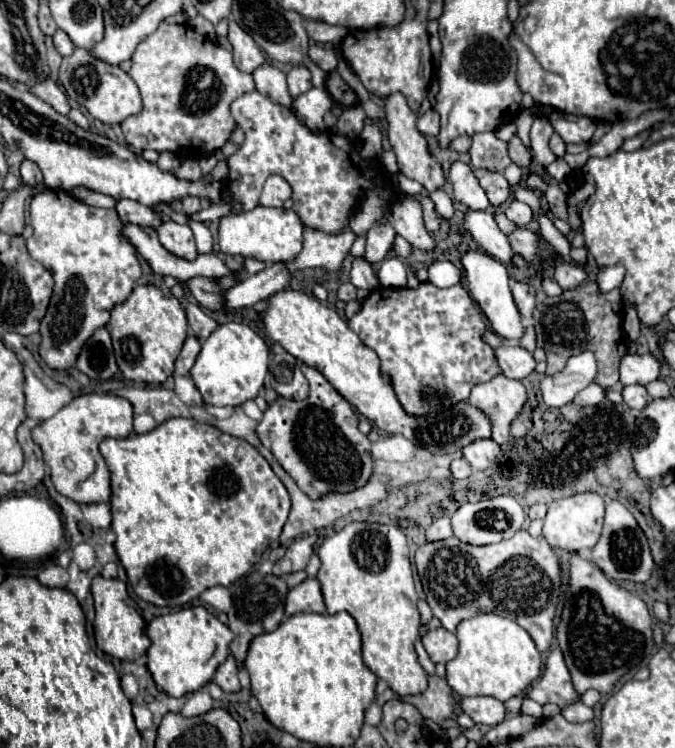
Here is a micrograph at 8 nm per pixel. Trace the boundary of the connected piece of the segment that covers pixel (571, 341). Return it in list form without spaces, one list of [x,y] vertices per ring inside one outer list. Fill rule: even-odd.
[[[583,282],[583,286],[575,290],[565,290],[557,298],[545,298],[541,304],[537,304],[533,318],[535,318],[537,346],[543,348],[547,354],[545,374],[555,374],[563,370],[573,354],[591,350],[597,358],[597,368],[599,368],[595,382],[605,390],[619,382],[619,362],[627,354],[627,340],[621,328],[623,306],[619,290],[599,292],[599,286],[595,282]]]

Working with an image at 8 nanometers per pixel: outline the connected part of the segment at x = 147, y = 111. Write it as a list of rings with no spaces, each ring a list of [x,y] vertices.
[[[159,24],[159,28],[145,38],[135,56],[131,58],[129,76],[139,86],[143,98],[143,110],[137,116],[127,118],[121,128],[125,134],[127,144],[139,154],[143,150],[157,150],[157,152],[177,152],[177,144],[183,148],[185,156],[209,156],[215,150],[223,148],[229,140],[231,132],[235,130],[235,122],[229,114],[229,106],[235,98],[253,92],[255,82],[251,74],[243,74],[233,64],[233,56],[229,50],[221,48],[219,44],[211,42],[209,38],[201,36],[187,24]]]

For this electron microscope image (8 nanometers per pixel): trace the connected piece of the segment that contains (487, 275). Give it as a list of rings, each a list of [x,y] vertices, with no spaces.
[[[479,250],[465,252],[461,256],[461,264],[465,270],[465,288],[469,290],[471,298],[479,304],[479,308],[483,310],[487,320],[491,322],[493,332],[497,332],[505,340],[519,340],[525,332],[525,326],[521,324],[521,314],[513,302],[513,296],[509,290],[509,276],[507,276],[505,266],[499,260],[495,260],[493,256],[479,252]]]

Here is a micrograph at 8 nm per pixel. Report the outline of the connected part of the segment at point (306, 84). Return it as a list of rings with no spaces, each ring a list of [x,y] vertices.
[[[293,66],[291,72],[287,74],[287,86],[289,86],[289,94],[295,98],[295,96],[301,96],[303,92],[311,90],[311,72],[309,68],[305,66]]]

